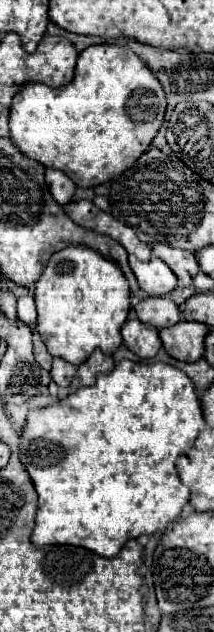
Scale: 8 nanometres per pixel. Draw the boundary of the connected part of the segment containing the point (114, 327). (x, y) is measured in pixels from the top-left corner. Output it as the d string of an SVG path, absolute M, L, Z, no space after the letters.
M86 246L56 252L34 284L38 308L38 332L52 356L80 366L96 348L114 354L122 344L120 328L130 312L130 290L122 270L102 254Z

